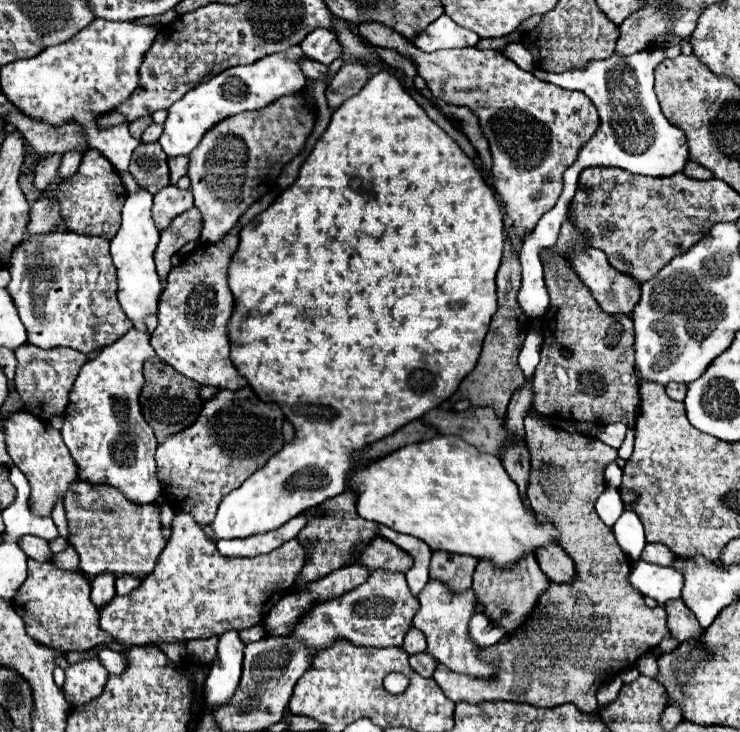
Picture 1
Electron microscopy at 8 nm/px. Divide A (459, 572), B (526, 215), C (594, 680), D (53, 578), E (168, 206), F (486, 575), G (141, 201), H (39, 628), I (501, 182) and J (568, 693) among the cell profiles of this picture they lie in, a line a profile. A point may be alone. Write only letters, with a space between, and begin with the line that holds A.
A
B I
C J
D H
E
F
G

